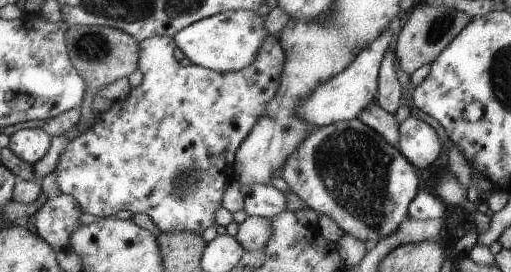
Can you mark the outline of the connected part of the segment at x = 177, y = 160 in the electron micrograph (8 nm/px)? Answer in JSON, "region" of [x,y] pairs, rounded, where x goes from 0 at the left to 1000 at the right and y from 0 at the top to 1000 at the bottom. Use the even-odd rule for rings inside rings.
{"region":[[[526,129],[501,224],[491,243],[479,246],[464,265],[432,265],[376,235],[370,243],[352,239],[341,210],[344,188],[344,147],[333,132],[297,132],[276,154],[272,257],[280,268],[280,290],[272,316],[254,327],[245,368],[231,368],[219,379],[219,393],[200,415],[188,419],[182,467],[172,485],[145,507],[117,581],[115,610],[108,621],[110,680],[125,713],[143,717],[155,743],[162,783],[174,783],[196,801],[211,801],[231,776],[247,772],[258,783],[286,783],[315,853],[358,853],[374,849],[395,864],[407,835],[425,831],[423,779],[434,765],[434,724],[442,688],[460,658],[460,585],[464,555],[474,522],[491,493],[515,415],[523,404],[524,379],[540,349],[550,309],[554,254],[562,221],[562,191],[550,162],[546,129]]]}

